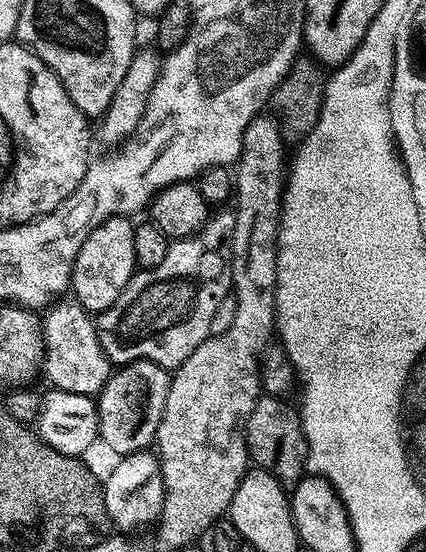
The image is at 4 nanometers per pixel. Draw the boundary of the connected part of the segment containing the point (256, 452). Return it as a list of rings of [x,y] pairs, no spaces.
[[[262,395],[251,404],[244,417],[244,444],[249,460],[257,468],[272,474],[278,481],[294,483],[304,473],[306,440],[302,434],[302,418],[295,406],[293,409],[282,401],[285,400],[278,395]]]

